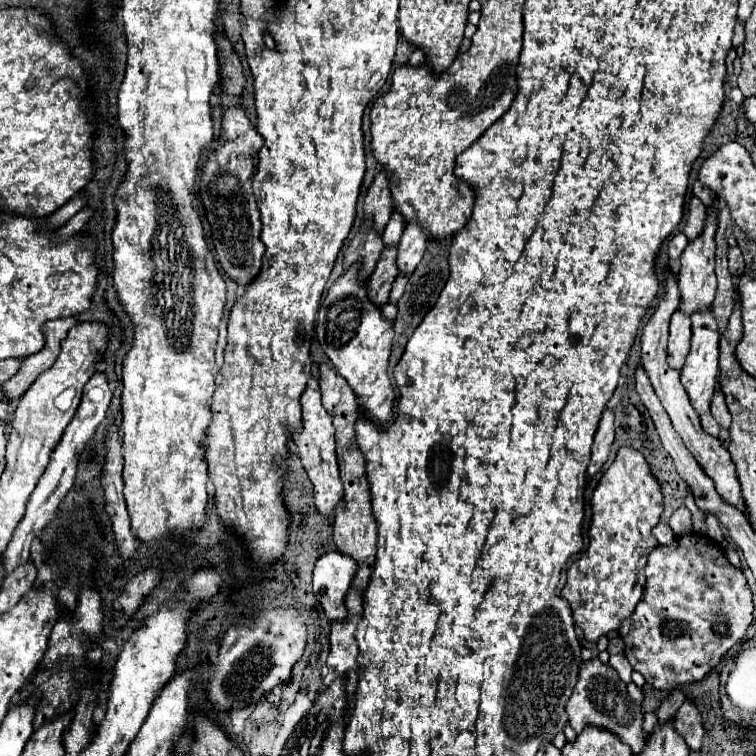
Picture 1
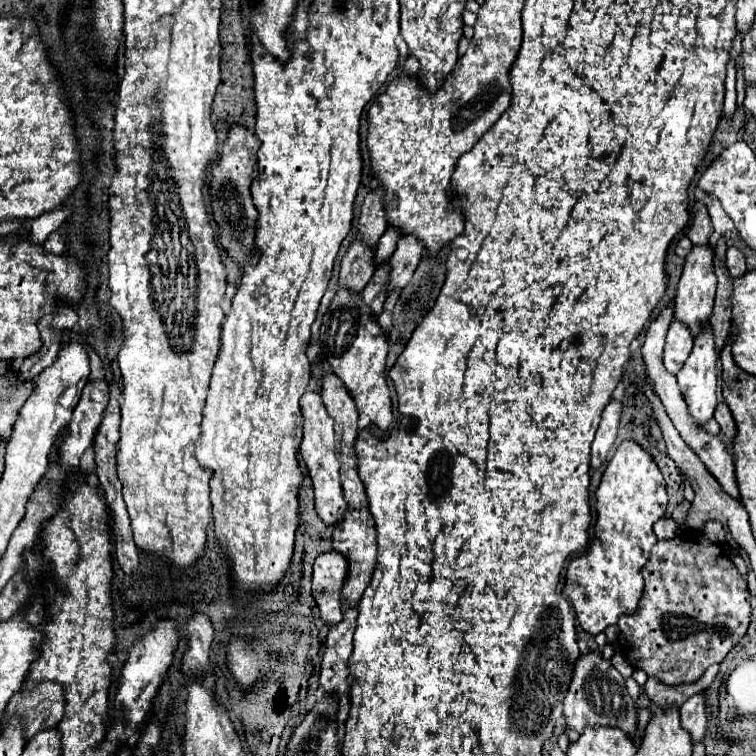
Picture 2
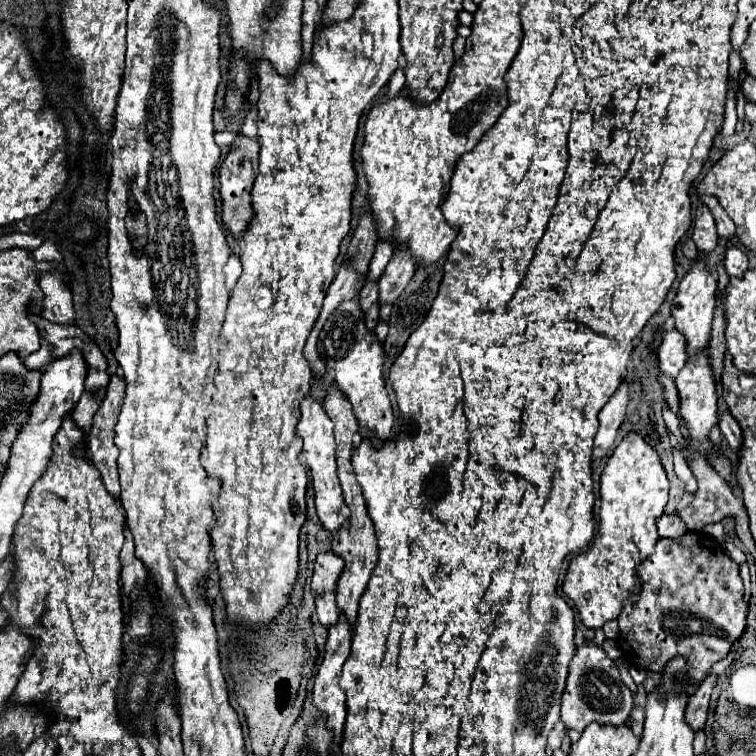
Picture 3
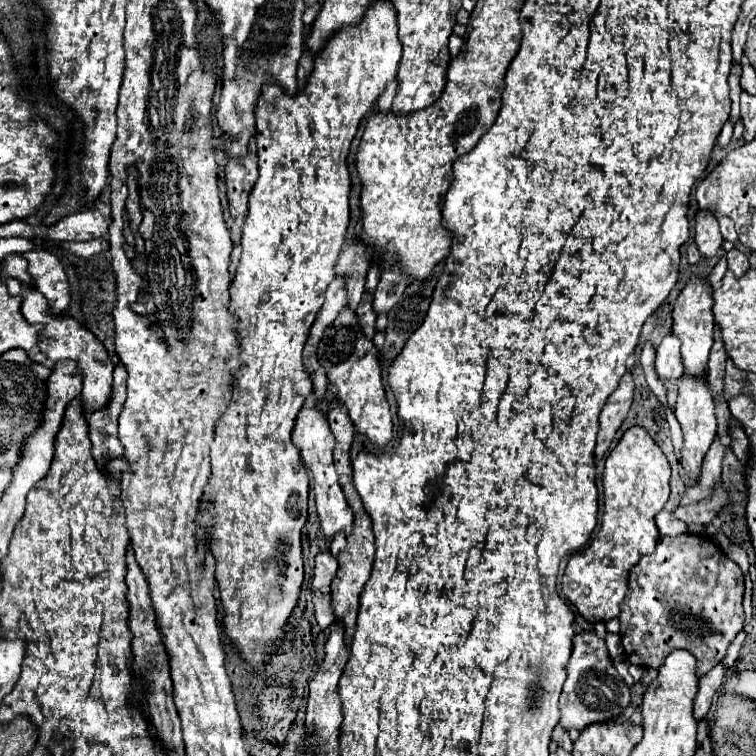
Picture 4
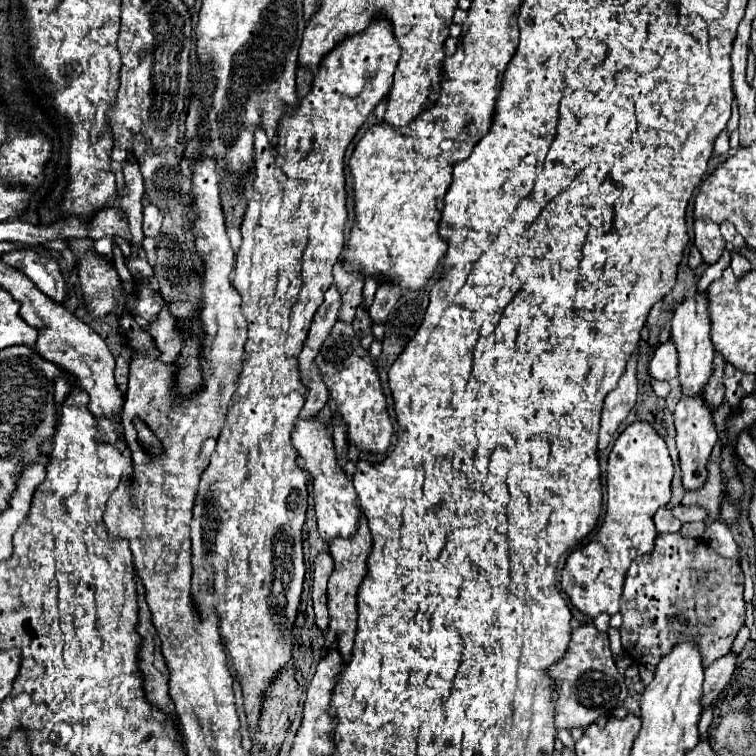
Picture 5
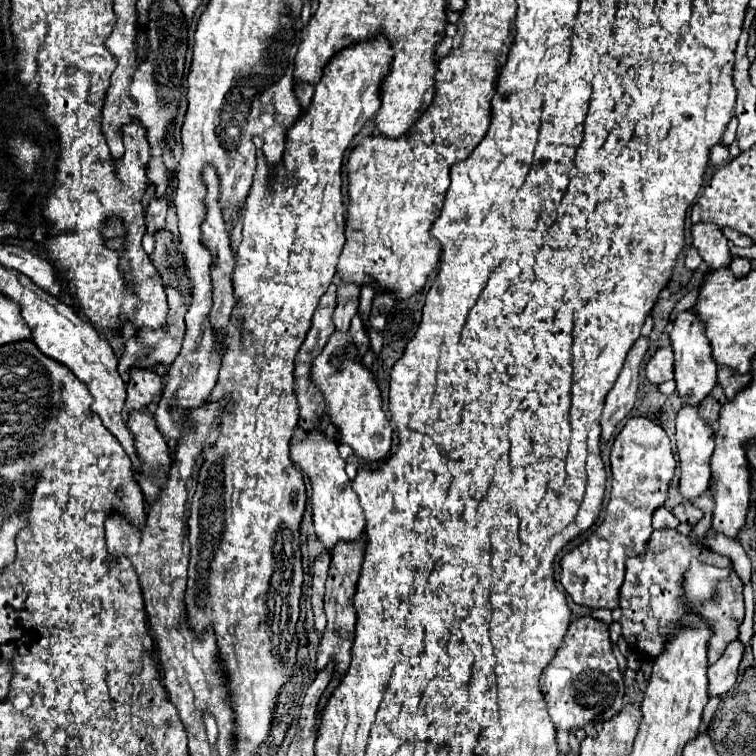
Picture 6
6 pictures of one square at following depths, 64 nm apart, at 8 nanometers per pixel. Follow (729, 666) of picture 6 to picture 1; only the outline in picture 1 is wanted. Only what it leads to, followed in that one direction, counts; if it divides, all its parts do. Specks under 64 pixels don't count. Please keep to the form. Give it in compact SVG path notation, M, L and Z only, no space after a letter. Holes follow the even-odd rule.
M686 700L674 718L676 718L676 722L674 722L676 730L684 736L690 750L700 750L702 738L704 738L704 726L702 726L702 716L700 716L698 704L694 700Z

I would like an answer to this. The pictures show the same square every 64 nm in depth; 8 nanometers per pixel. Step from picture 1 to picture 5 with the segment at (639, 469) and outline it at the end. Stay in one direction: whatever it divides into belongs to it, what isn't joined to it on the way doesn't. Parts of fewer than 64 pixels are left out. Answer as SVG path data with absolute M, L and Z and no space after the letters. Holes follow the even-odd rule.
M636 420L626 426L608 456L608 508L604 522L584 548L574 550L566 558L566 568L562 570L562 590L586 616L596 618L600 612L612 616L620 610L618 600L626 570L630 560L652 550L656 536L652 516L670 500L672 476L672 458L666 440L656 428L646 420Z

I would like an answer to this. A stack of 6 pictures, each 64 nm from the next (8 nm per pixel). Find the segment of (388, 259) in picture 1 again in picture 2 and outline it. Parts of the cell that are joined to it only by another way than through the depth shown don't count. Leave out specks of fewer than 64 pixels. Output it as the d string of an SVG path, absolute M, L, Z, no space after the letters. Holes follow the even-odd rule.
M382 264L376 268L374 276L370 278L370 282L366 284L366 288L362 290L362 300L370 306L372 314L374 316L380 316L382 310L384 310L384 300L386 300L386 272L388 270L388 264Z

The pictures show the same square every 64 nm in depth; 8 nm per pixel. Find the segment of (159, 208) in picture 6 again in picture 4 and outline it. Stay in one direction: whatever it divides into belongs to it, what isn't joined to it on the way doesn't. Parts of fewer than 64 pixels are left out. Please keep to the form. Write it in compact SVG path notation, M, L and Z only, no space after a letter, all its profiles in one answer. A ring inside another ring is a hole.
M144 210L144 220L140 224L140 234L144 238L150 239L154 236L154 230L156 230L156 218L154 218L154 214L150 210Z

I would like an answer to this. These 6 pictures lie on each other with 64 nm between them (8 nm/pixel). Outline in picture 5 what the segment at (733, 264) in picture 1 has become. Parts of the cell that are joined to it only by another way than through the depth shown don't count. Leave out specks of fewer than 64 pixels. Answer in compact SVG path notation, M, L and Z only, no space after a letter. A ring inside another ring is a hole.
M734 254L732 256L732 264L730 264L730 268L734 270L734 274L738 276L738 278L742 278L746 272L750 272L750 262L742 256L742 254Z

